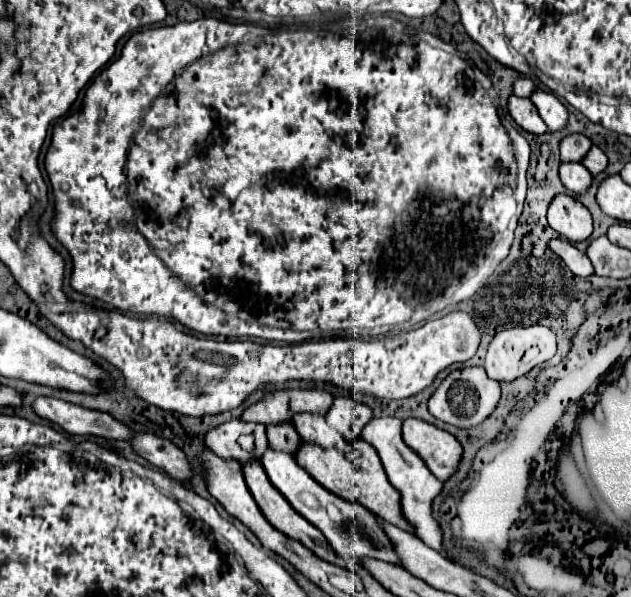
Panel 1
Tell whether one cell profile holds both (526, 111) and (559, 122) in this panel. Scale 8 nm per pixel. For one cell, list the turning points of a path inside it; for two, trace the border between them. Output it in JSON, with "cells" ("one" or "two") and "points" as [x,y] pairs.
{"cells":"two","points":[[529,97],[529,99],[532,101],[532,104],[536,106],[540,118],[548,127],[548,131]]}

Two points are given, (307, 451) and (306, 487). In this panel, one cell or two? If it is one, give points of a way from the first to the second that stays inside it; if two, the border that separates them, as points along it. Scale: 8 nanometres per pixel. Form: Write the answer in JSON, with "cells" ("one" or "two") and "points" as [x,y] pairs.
{"cells":"two","points":[[293,454],[296,462],[318,484],[326,488],[328,492],[340,496],[341,499],[358,504]]}

